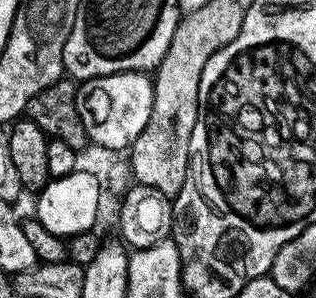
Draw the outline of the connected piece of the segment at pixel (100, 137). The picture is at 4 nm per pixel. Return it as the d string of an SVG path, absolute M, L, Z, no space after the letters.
M116 73L77 85L79 119L83 119L90 142L105 149L128 150L143 127L147 127L152 102L153 82L145 73Z

